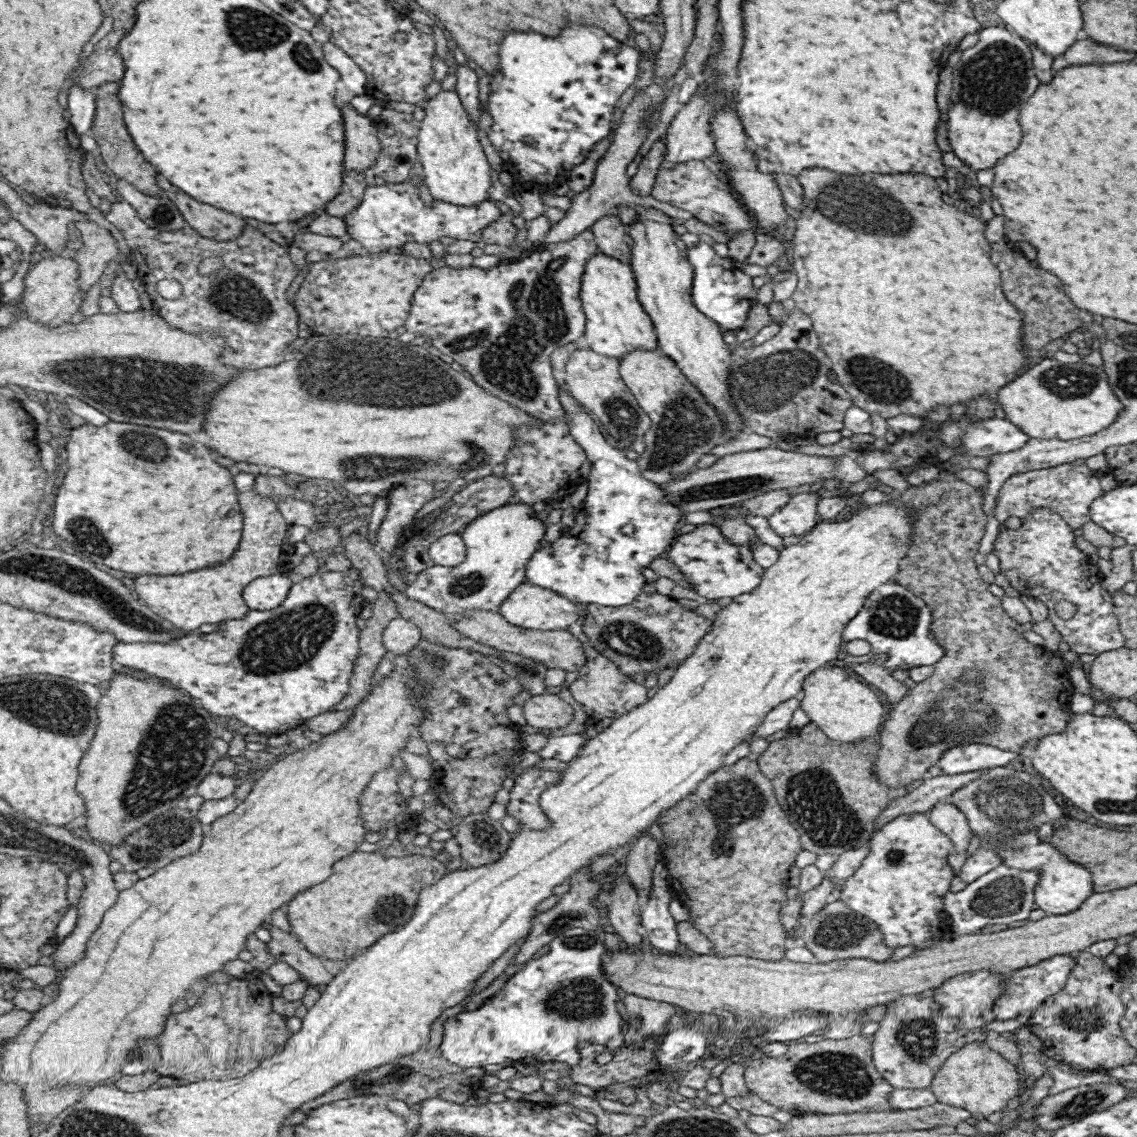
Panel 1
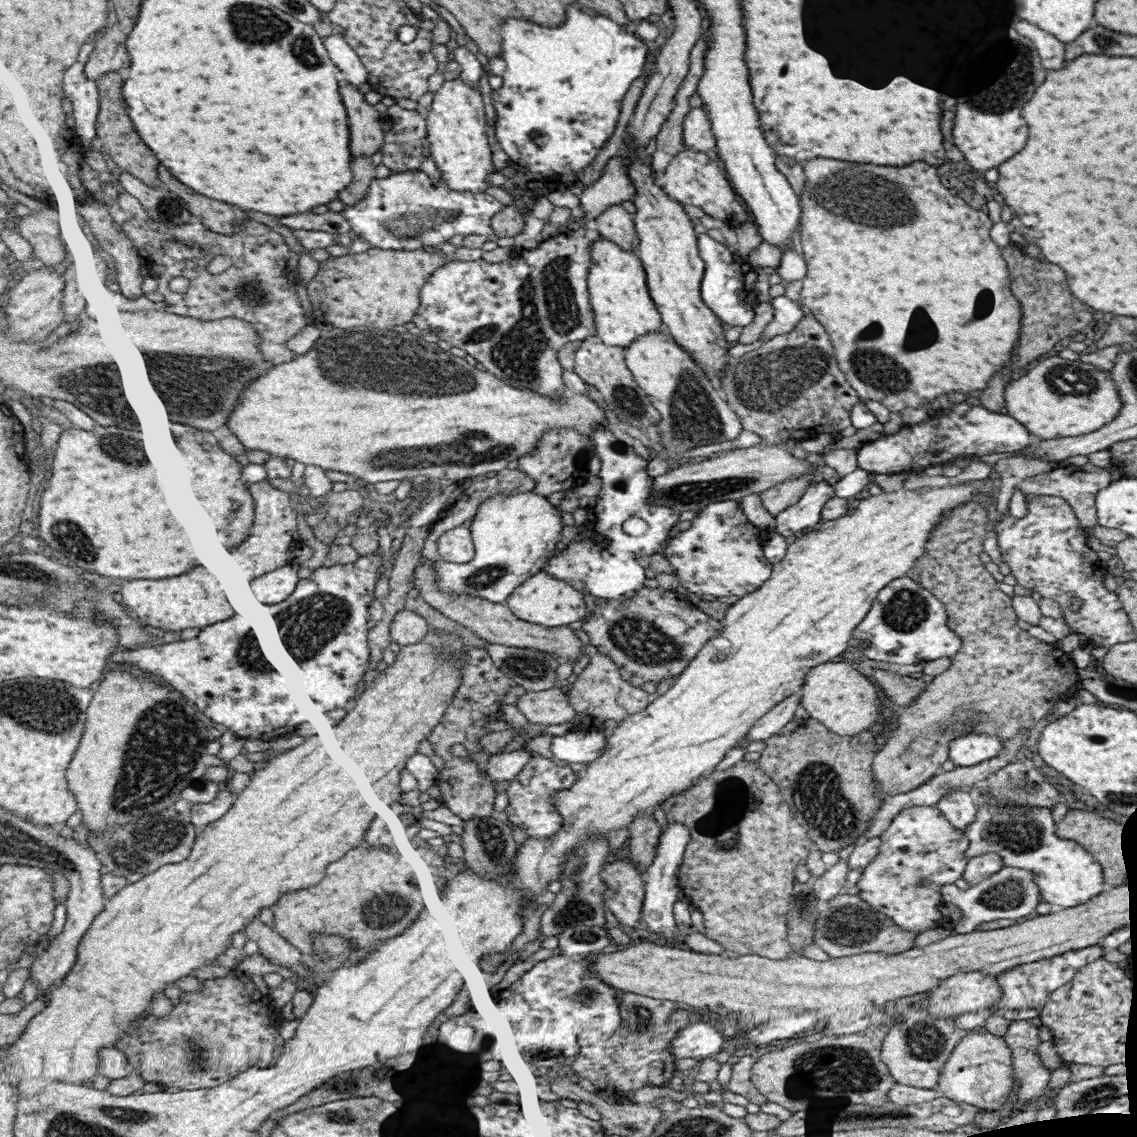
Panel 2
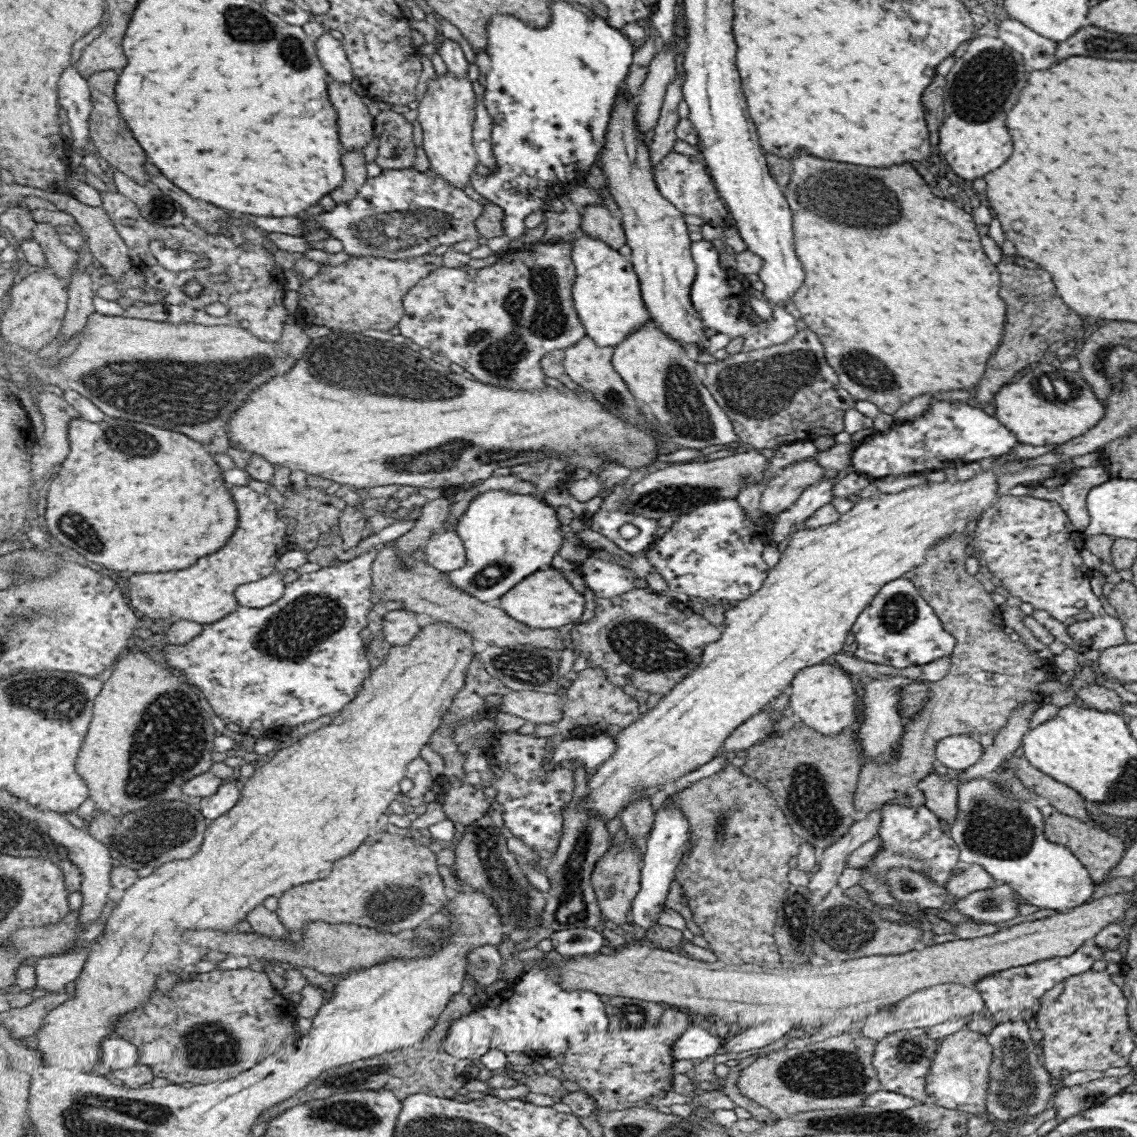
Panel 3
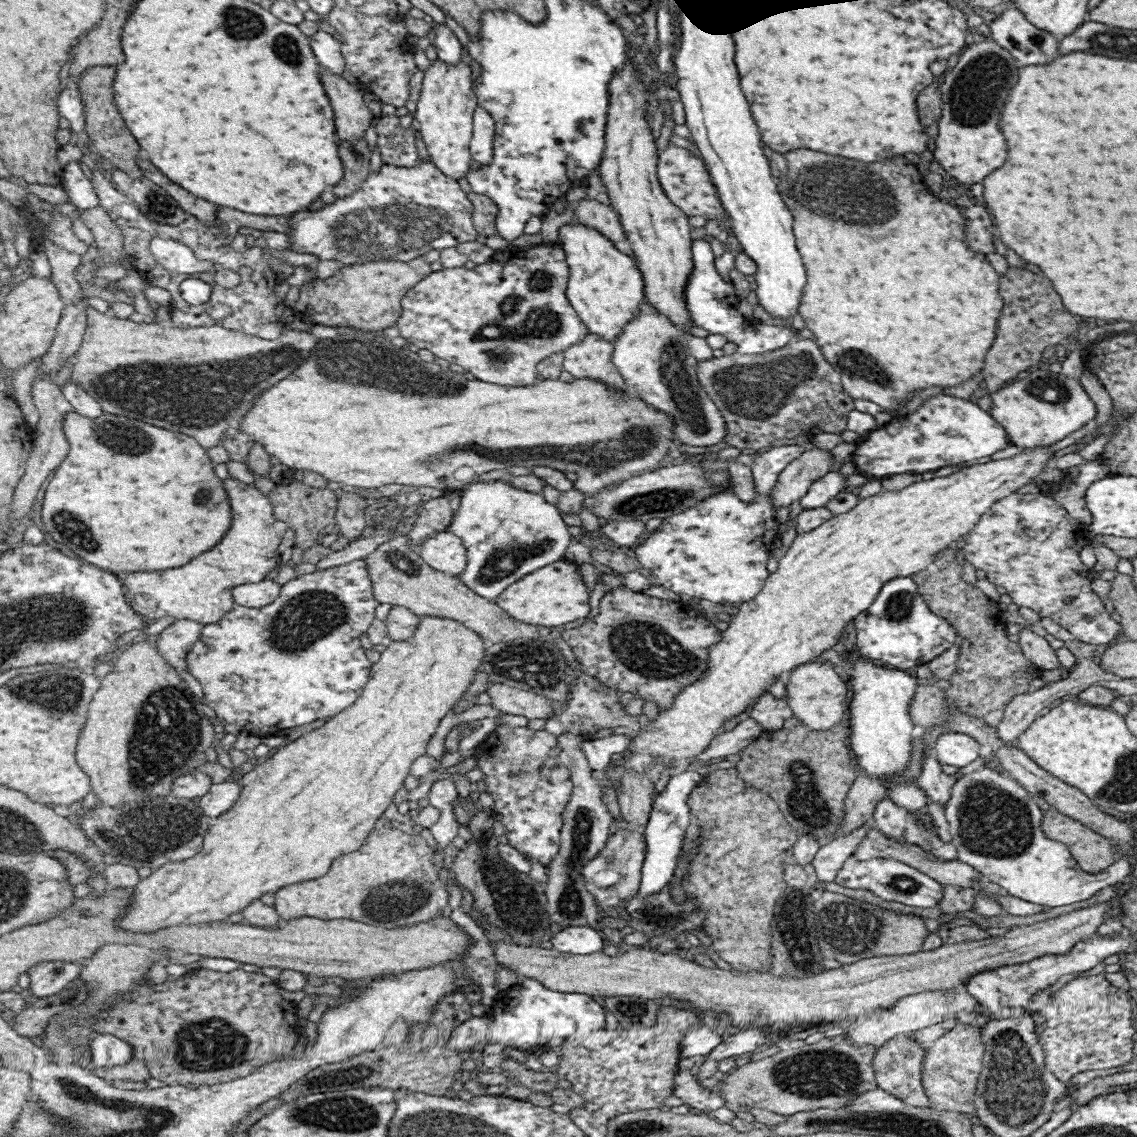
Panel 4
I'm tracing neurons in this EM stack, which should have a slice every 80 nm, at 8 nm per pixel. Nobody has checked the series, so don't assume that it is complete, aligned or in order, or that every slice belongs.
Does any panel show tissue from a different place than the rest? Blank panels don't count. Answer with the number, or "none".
none

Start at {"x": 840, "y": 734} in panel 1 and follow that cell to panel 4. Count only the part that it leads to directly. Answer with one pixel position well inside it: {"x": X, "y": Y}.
{"x": 815, "y": 692}

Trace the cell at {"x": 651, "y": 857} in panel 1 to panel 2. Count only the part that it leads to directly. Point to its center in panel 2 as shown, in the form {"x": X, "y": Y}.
{"x": 644, "y": 832}

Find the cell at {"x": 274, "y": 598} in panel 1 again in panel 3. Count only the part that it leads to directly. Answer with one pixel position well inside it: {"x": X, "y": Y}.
{"x": 261, "y": 594}

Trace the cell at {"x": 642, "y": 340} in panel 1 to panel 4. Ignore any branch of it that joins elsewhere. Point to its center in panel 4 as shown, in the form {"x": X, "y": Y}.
{"x": 605, "y": 286}

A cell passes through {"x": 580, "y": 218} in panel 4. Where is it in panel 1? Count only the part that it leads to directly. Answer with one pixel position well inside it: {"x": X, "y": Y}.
{"x": 609, "y": 232}

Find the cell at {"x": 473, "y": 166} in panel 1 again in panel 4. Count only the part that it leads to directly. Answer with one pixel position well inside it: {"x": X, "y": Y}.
{"x": 446, "y": 111}

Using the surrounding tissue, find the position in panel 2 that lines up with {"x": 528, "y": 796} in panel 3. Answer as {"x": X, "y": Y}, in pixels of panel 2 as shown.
{"x": 531, "y": 794}

